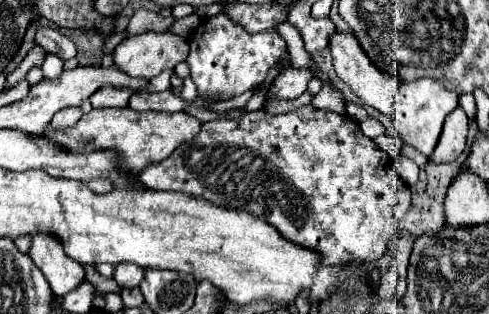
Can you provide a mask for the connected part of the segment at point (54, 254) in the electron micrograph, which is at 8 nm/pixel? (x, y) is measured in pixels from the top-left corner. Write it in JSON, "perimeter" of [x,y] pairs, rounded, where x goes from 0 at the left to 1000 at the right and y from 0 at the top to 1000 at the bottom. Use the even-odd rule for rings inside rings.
{"perimeter":[[[102,745],[70,752],[65,790],[57,809],[94,879],[106,930],[119,943],[131,943],[143,924],[155,924],[164,898],[176,885],[172,847],[139,822],[123,764]]]}

